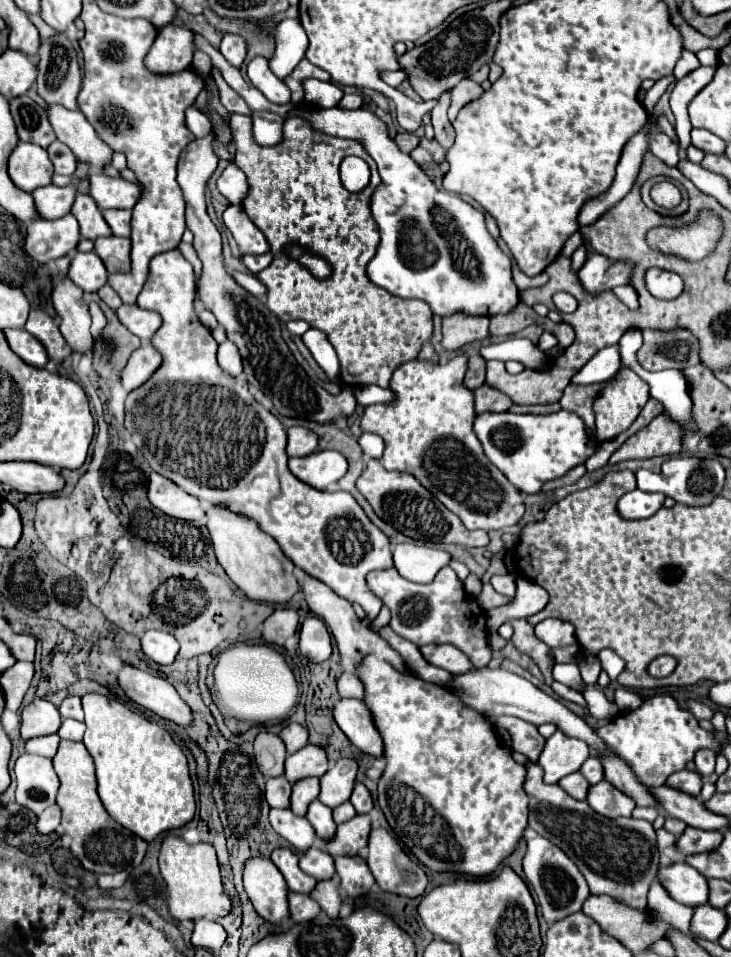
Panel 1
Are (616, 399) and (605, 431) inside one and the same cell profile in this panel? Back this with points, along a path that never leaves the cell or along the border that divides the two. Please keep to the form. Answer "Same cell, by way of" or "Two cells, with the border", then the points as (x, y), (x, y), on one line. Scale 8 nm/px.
Same cell, by way of (608, 432)

